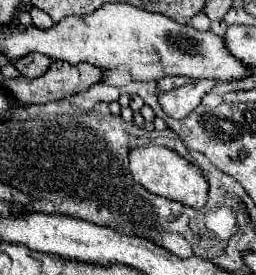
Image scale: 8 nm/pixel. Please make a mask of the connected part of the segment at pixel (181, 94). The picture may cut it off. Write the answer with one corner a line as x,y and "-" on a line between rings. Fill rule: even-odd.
200,79
200,81
192,81
188,85
176,87
172,91
158,91
158,105
162,107
162,111
168,117
174,119
184,119
188,117
188,113
192,109
196,109
196,105
202,101
202,97
216,85
218,81
212,79

